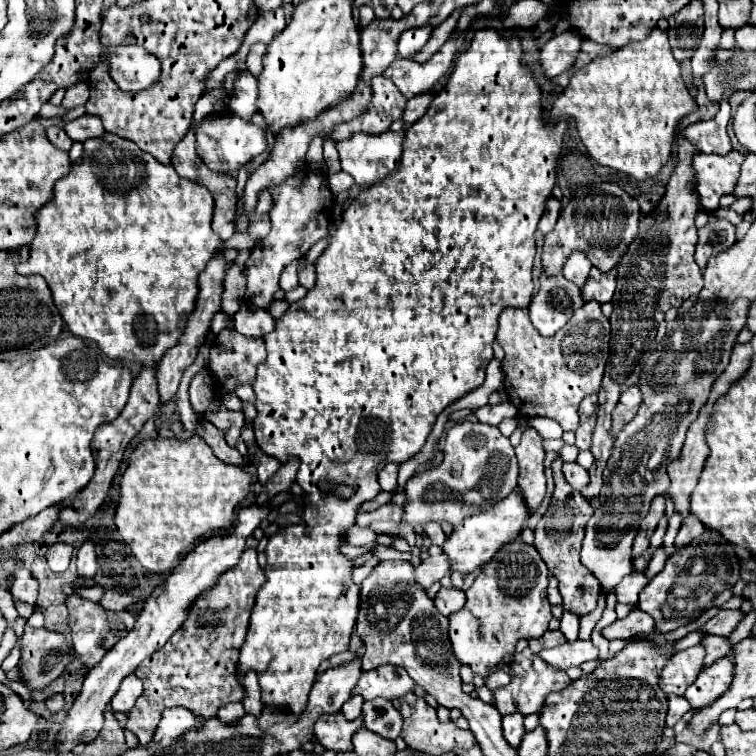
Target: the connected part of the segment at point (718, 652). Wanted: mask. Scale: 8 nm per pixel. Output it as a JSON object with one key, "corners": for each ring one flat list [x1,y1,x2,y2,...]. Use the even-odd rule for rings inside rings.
{"corners":[[705,635,705,639,701,641,701,645,705,645,707,649,707,661,705,665,711,665,715,659,731,655,733,651,733,643,729,641,729,637,719,637,719,635]]}

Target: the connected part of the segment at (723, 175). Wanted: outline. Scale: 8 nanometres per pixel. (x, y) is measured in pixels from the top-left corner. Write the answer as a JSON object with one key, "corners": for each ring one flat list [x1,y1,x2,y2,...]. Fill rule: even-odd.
{"corners":[[731,151,727,155,705,155,697,153,693,167,697,171,697,193,701,195,701,203,707,211,715,211,719,207,721,195,729,195,735,191,741,163,745,155,739,151]]}

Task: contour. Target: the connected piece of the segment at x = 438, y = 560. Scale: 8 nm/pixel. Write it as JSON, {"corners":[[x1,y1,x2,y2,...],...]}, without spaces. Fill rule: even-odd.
{"corners":[[445,553,437,557,429,557,417,567,417,581,423,587,429,587,435,581,441,581,445,575,451,575,451,563]]}

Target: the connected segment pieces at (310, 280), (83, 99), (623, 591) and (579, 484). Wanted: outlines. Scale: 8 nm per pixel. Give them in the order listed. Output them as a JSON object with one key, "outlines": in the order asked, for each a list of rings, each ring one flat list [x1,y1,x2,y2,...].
{"outlines":[[[303,263,299,271,299,283,305,285,305,289,313,289,315,285,315,265,313,263]],[[84,82,75,84,68,88,62,100,64,109,72,109,79,105,85,105,89,99,89,86]],[[633,571,615,587,617,602,636,605,639,592,647,585,647,571]],[[563,463,563,475,573,489,583,489,589,483,589,471,583,469,579,463]]]}

